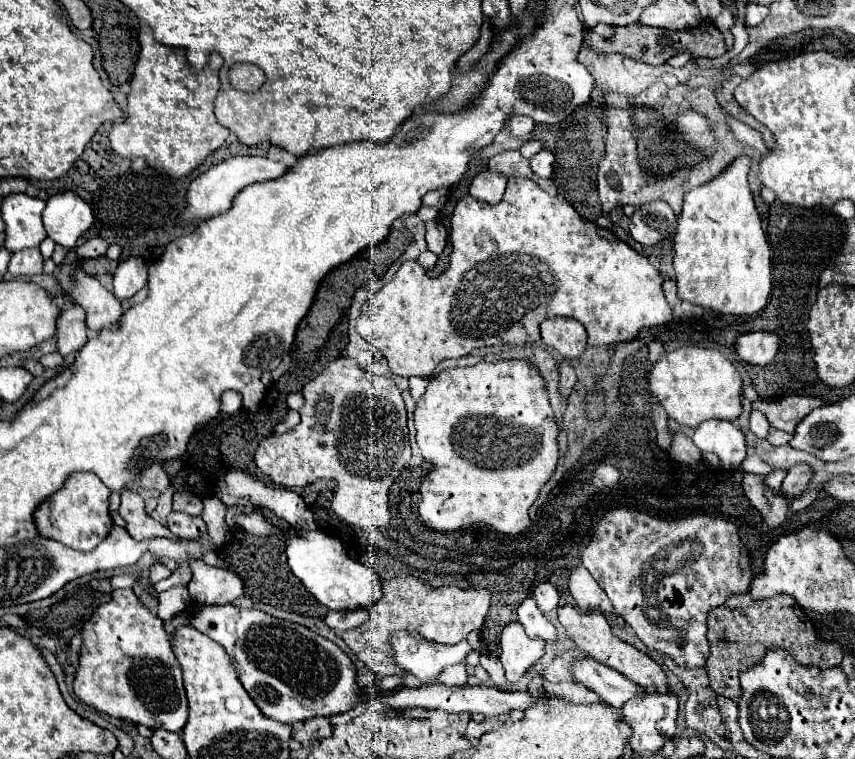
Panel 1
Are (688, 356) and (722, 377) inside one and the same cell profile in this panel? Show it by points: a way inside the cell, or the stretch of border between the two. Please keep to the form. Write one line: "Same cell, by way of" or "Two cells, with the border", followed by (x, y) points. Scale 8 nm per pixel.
Same cell, by way of (707, 367)

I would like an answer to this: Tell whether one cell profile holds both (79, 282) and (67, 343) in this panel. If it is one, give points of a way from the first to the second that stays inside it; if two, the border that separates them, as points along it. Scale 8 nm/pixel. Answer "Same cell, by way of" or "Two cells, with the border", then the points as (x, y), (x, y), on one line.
Two cells, with the border (76, 304), (78, 306), (85, 308), (86, 324), (88, 327), (89, 337)

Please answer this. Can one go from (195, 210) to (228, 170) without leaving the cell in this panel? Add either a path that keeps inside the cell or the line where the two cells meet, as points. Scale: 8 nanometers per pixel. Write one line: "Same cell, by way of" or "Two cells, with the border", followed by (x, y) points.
Same cell, by way of (202, 211)

